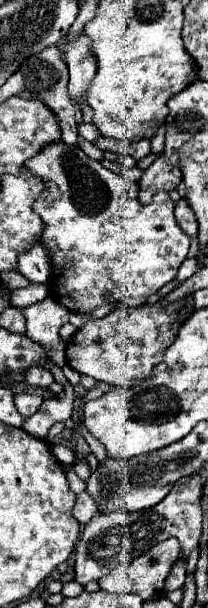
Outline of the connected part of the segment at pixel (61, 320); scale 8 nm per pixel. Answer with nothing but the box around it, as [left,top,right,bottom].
[24,298,70,368]

